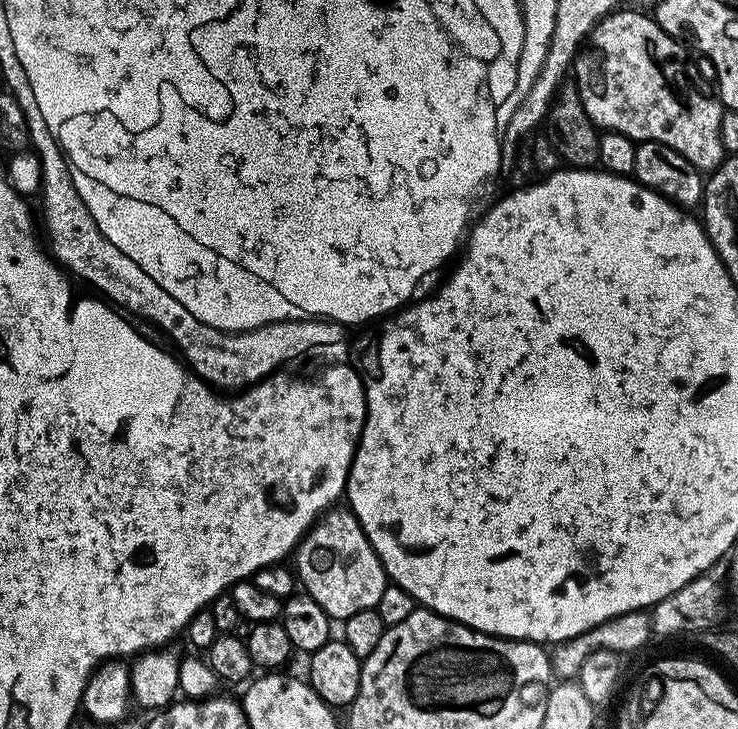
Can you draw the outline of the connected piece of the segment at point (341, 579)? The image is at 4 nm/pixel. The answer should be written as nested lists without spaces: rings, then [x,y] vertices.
[[[333,506],[323,513],[296,545],[295,556],[294,572],[305,593],[336,622],[343,622],[358,610],[375,608],[390,583],[374,546],[347,506]]]

